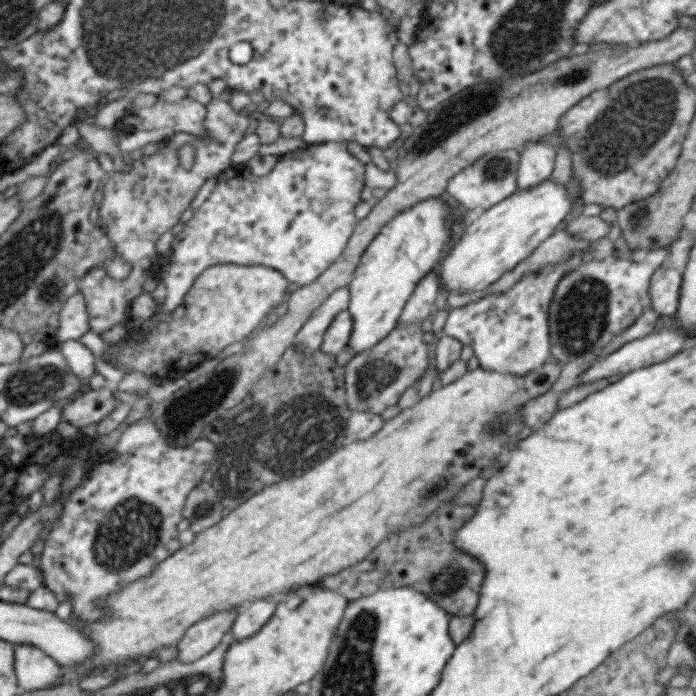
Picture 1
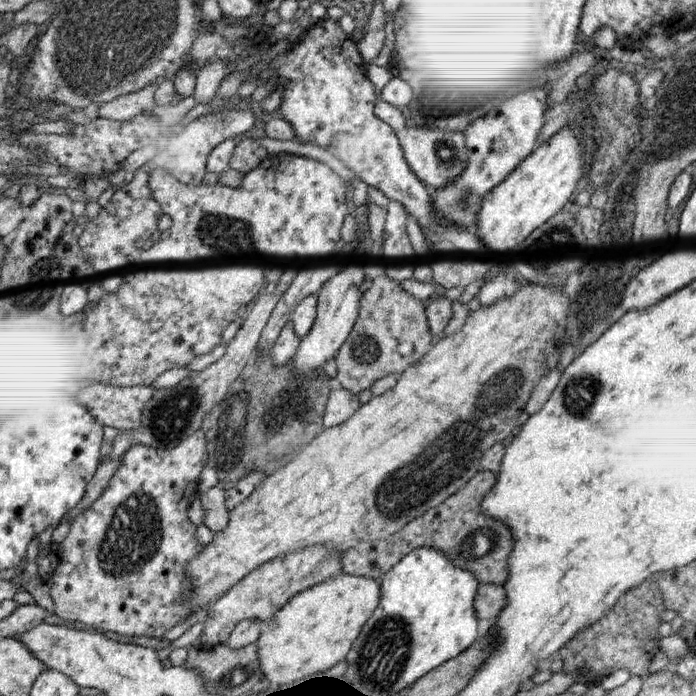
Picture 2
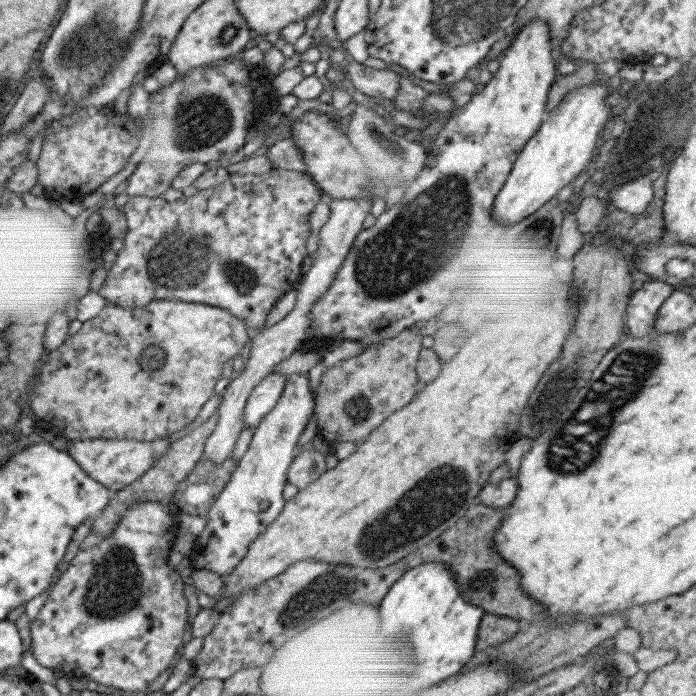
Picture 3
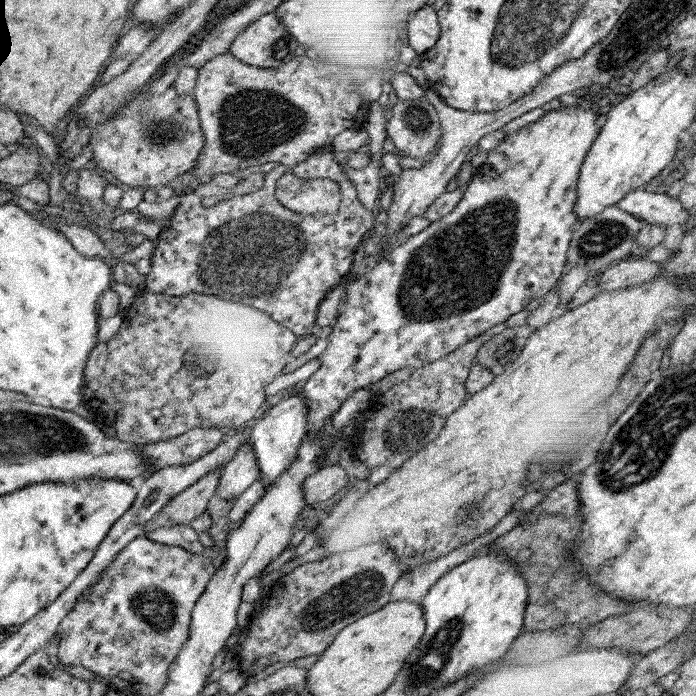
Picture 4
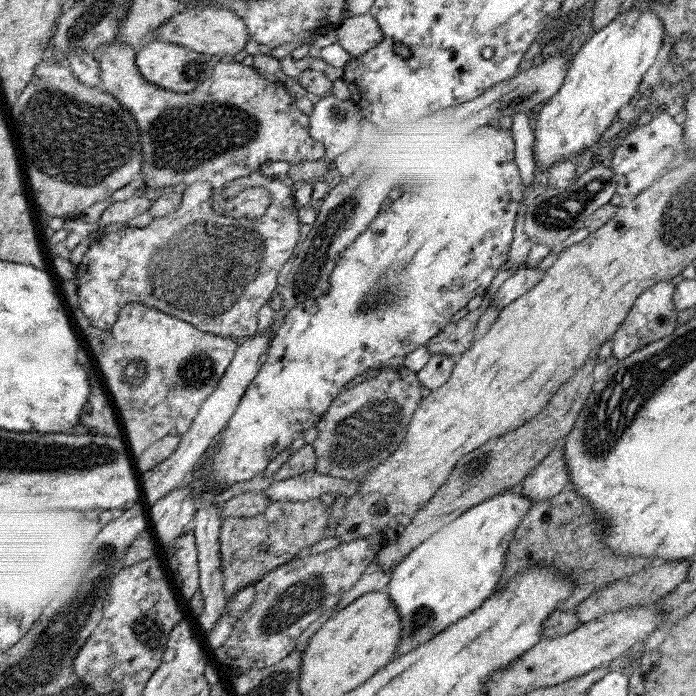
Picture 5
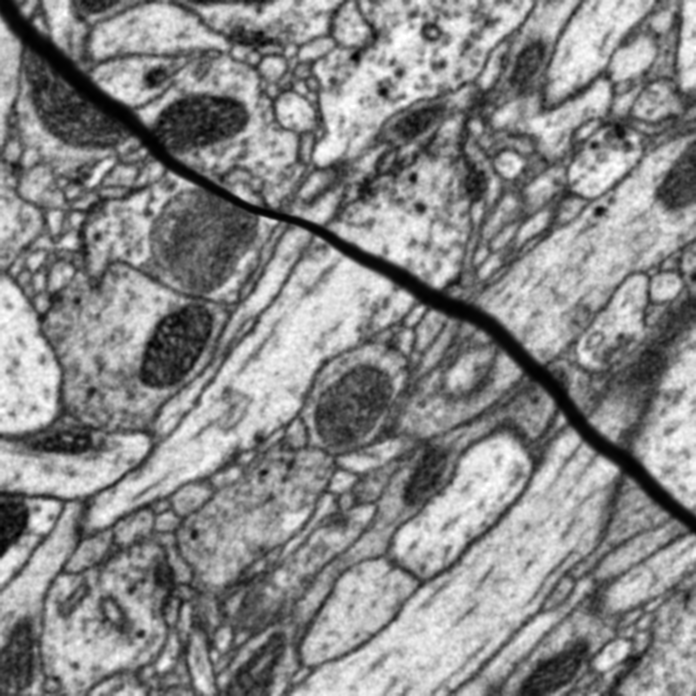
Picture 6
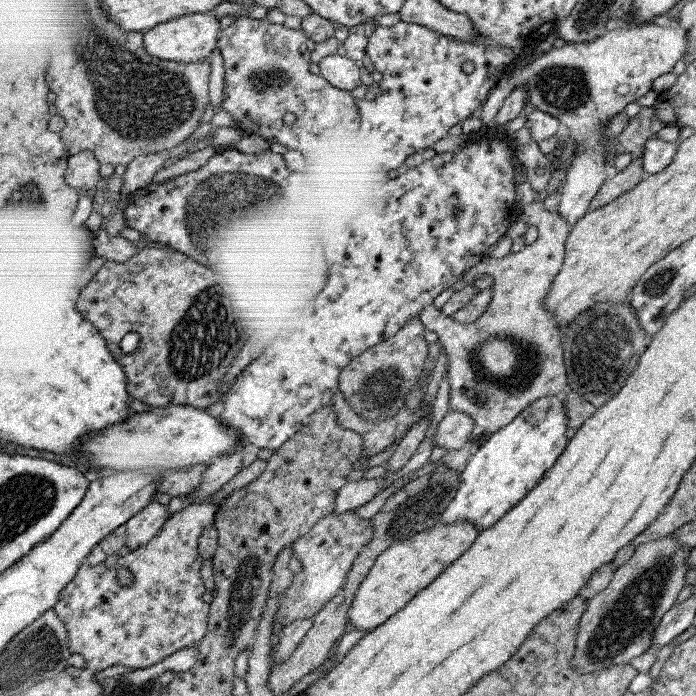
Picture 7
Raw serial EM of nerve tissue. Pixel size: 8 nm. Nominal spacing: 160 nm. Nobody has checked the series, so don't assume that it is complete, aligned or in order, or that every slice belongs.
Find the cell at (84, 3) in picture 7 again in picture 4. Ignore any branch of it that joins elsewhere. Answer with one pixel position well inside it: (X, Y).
(152, 140)

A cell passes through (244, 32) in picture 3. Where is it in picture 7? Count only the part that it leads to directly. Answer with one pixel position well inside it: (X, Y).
(188, 39)

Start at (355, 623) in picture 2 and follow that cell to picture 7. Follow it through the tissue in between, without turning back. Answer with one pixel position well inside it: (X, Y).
(404, 569)

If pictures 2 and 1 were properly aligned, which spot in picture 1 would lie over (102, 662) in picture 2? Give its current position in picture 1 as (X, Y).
(91, 657)

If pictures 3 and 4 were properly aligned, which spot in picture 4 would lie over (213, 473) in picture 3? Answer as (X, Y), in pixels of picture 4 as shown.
(249, 477)

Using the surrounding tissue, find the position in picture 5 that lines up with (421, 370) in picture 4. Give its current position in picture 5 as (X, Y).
(368, 373)

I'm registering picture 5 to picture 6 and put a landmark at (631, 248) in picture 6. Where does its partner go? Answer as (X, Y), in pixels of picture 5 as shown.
(665, 248)

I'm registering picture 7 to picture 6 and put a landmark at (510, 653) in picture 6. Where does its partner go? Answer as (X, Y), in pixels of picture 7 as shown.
(535, 647)

